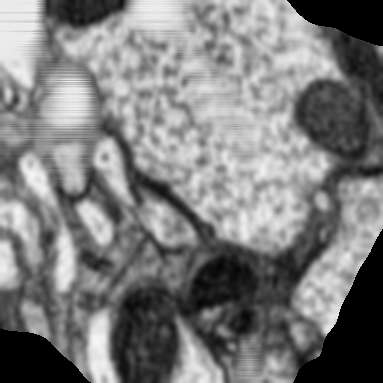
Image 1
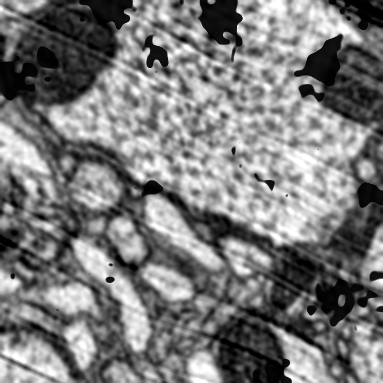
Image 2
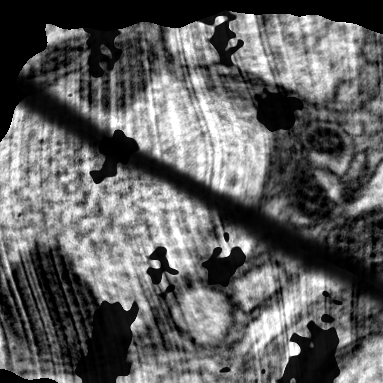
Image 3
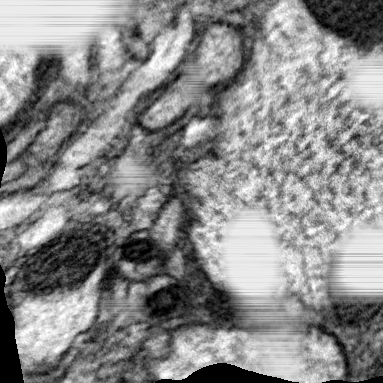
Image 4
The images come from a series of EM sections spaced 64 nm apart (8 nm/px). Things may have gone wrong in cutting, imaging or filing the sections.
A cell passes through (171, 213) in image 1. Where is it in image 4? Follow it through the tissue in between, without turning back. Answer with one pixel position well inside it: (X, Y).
(165, 235)

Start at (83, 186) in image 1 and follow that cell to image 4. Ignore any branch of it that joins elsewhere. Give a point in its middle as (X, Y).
(170, 104)

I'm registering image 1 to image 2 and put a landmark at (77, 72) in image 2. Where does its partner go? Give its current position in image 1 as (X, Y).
(92, 3)

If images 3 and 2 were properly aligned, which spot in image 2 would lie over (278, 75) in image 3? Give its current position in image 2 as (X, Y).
(380, 241)

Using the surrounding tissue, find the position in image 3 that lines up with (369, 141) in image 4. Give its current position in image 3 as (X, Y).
(69, 150)

